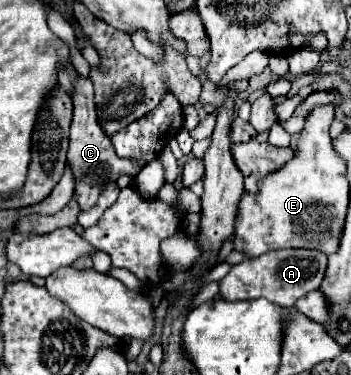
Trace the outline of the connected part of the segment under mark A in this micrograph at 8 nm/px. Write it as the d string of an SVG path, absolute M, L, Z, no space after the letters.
M270 251L258 259L244 259L234 265L230 273L218 283L218 295L224 301L246 301L246 299L270 299L280 307L292 307L300 297L320 287L326 271L326 255L320 251Z

